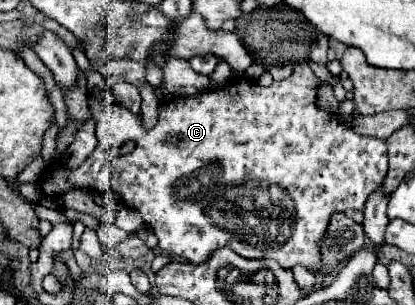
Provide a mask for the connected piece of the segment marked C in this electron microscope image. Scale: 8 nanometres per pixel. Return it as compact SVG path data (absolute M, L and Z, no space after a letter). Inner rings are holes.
M301 62L301 64L295 64L293 73L289 77L274 81L265 88L259 84L231 84L225 90L209 90L209 92L201 92L197 96L177 98L175 102L163 102L158 106L159 120L157 120L155 128L151 128L151 130L147 130L143 126L141 112L133 114L129 108L125 108L117 102L111 104L107 100L99 100L95 96L89 96L87 102L89 102L91 116L95 120L95 134L97 134L95 150L77 168L67 168L61 158L53 160L45 168L45 174L41 176L41 190L45 196L57 196L57 198L61 198L65 192L75 190L75 188L89 188L93 192L117 192L125 200L125 206L137 210L141 214L143 222L155 232L155 236L159 238L159 248L163 252L167 252L171 256L179 256L191 264L203 264L209 260L213 250L217 250L221 246L229 246L231 250L235 250L237 254L241 254L245 258L273 258L283 268L293 268L295 264L301 264L307 270L315 272L319 268L319 246L317 244L327 230L331 214L343 212L347 208L363 210L367 196L377 188L377 184L383 184L385 174L387 174L387 144L379 138L359 136L353 128L345 128L345 124L341 124L341 120L335 114L321 110L315 104L317 86L319 86L319 80L311 72L309 64ZM127 140L135 140L137 146L131 154L123 156L119 152L119 146Z

